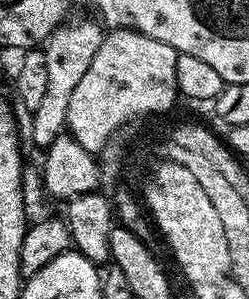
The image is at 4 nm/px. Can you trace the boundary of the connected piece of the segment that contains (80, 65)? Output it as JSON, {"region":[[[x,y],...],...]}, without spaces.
{"region":[[[68,20],[60,25],[57,31],[47,40],[45,52],[49,63],[49,88],[45,91],[45,100],[30,114],[31,137],[40,147],[53,143],[57,134],[64,132],[69,111],[69,98],[77,83],[81,83],[85,71],[89,71],[89,63],[93,63],[93,55],[97,55],[97,47],[101,47],[105,29],[98,20],[75,21]]]}

